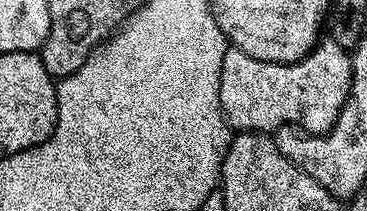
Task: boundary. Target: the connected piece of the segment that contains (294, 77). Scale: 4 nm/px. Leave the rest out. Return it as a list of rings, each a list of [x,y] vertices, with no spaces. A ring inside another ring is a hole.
[[[331,38],[320,39],[303,59],[295,60],[291,64],[254,60],[241,49],[231,46],[223,53],[219,66],[219,104],[223,107],[228,125],[235,130],[254,130],[271,134],[277,128],[291,125],[298,126],[307,134],[322,134],[339,117],[339,110],[350,82],[351,58],[348,49]]]

